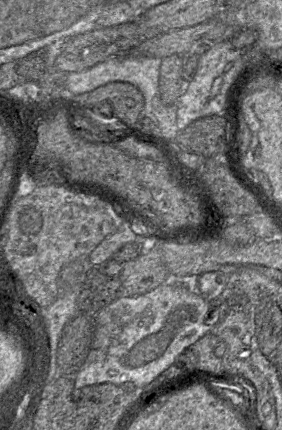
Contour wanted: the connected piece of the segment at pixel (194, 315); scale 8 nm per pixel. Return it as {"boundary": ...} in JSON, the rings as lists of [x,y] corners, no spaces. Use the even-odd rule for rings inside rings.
{"boundary":[[[164,283],[138,296],[119,296],[93,319],[91,349],[74,376],[74,387],[101,383],[150,387],[180,354],[210,332],[206,323],[210,309],[211,303],[196,290],[175,283]]]}

